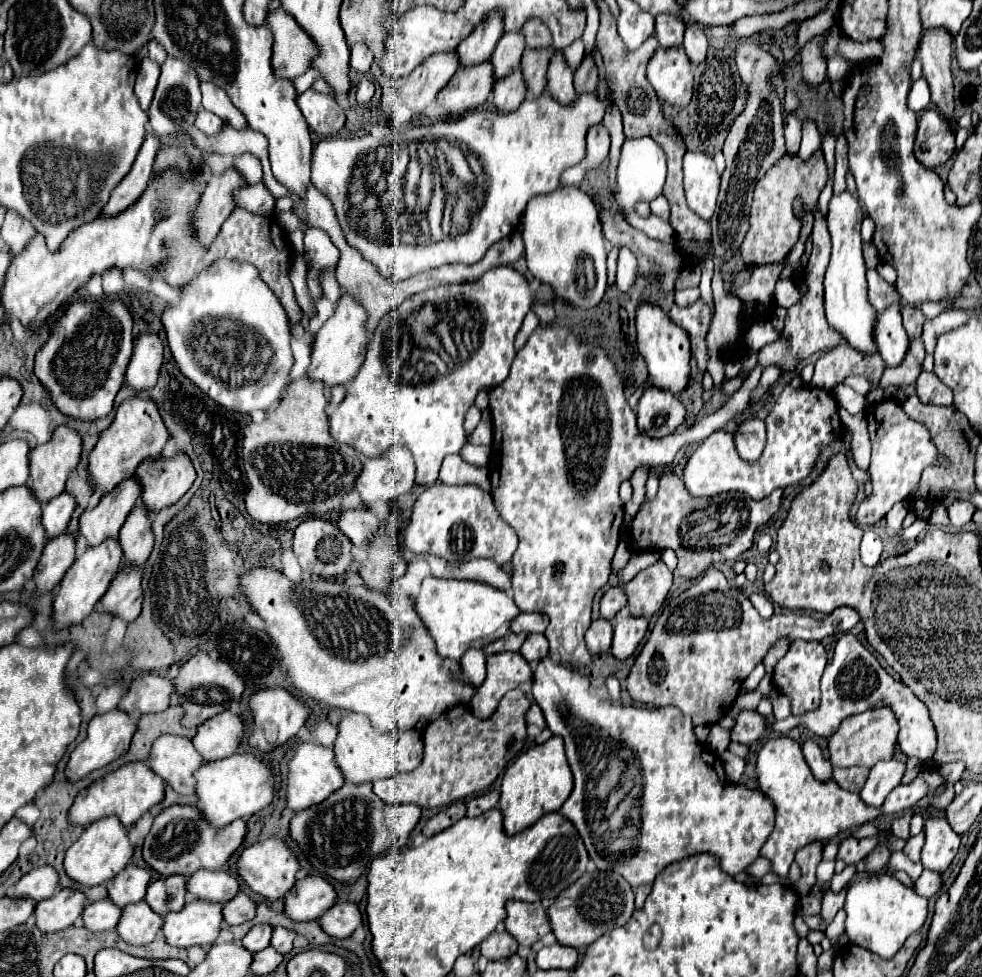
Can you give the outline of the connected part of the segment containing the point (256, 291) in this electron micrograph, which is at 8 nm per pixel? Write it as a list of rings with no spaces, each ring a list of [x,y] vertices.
[[[218,260],[198,278],[194,278],[184,290],[180,304],[168,306],[162,314],[168,346],[180,368],[202,392],[206,392],[220,406],[250,414],[252,410],[276,408],[286,392],[290,370],[294,366],[294,354],[290,348],[290,320],[280,298],[260,278],[252,264],[238,260]]]

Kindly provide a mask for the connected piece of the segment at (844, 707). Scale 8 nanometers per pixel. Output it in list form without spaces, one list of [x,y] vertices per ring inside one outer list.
[[[846,632],[836,642],[832,660],[828,662],[828,666],[824,670],[824,676],[822,676],[822,682],[820,682],[820,690],[822,690],[822,696],[820,696],[818,708],[808,710],[806,714],[800,714],[800,716],[790,716],[786,720],[776,720],[772,724],[774,732],[776,734],[778,732],[786,734],[794,726],[804,726],[810,732],[828,738],[830,734],[834,734],[838,730],[840,722],[846,716],[866,712],[866,710],[870,710],[874,706],[888,706],[888,708],[894,710],[894,714],[896,714],[896,718],[900,722],[900,732],[898,732],[900,750],[906,756],[918,758],[922,762],[932,760],[932,756],[936,752],[936,742],[938,740],[936,740],[936,728],[932,724],[932,718],[930,718],[930,712],[928,712],[926,704],[922,700],[918,700],[908,686],[904,686],[902,682],[894,680],[880,666],[880,662],[874,658],[874,654],[858,642],[858,638],[854,634]]]

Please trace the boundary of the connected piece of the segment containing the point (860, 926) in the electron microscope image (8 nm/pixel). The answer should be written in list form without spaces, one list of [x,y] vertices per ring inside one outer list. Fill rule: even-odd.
[[[886,874],[876,880],[858,880],[846,894],[846,934],[852,944],[872,950],[880,958],[892,958],[904,946],[906,938],[922,928],[926,920],[926,906],[928,900],[924,896],[898,882],[894,876]]]

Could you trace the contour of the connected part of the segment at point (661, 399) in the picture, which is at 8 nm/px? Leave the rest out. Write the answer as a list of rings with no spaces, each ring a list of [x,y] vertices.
[[[648,386],[638,402],[638,430],[650,438],[672,434],[684,422],[684,406],[674,396],[656,386]]]

